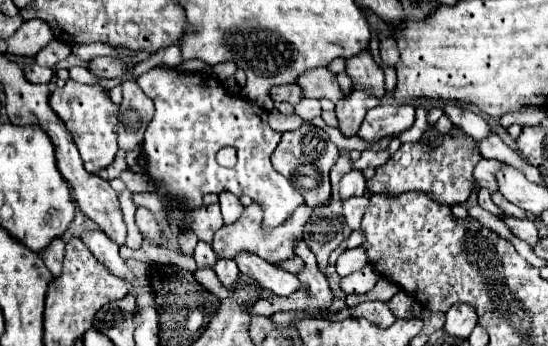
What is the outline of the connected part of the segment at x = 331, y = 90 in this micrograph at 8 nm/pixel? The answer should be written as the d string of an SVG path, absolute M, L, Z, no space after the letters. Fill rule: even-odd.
M311 69L309 73L303 73L297 79L297 83L301 85L305 97L313 97L313 99L325 97L333 103L345 97L345 93L337 83L337 77L329 69Z

